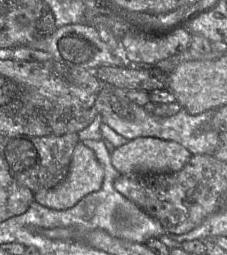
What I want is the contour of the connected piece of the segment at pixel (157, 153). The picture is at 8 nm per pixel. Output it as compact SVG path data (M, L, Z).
M142 137L115 148L111 163L120 175L166 173L180 171L191 156L177 142Z

